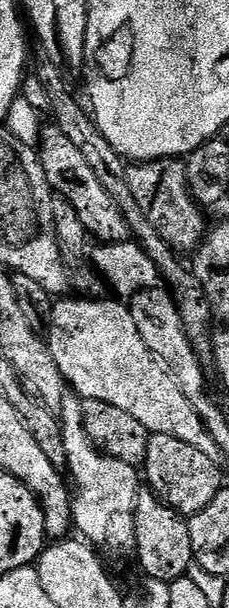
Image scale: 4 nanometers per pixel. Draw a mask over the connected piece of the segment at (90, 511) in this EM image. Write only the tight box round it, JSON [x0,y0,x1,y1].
[60,391,140,553]

